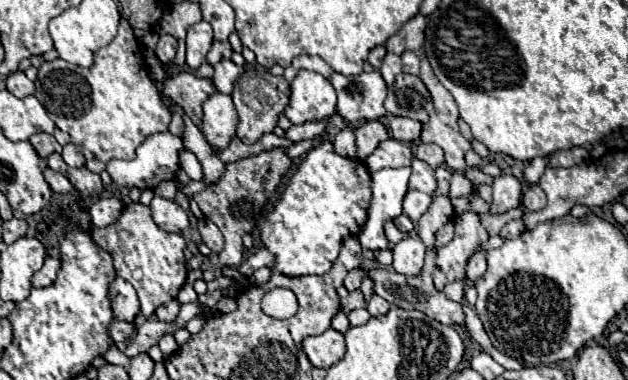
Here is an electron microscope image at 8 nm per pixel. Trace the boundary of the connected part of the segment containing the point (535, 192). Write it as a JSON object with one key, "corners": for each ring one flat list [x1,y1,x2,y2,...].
{"corners":[[535,184,535,186,529,186,521,198,521,204,525,210,533,212,533,210,541,210,545,204,547,204,547,196,545,192]]}

